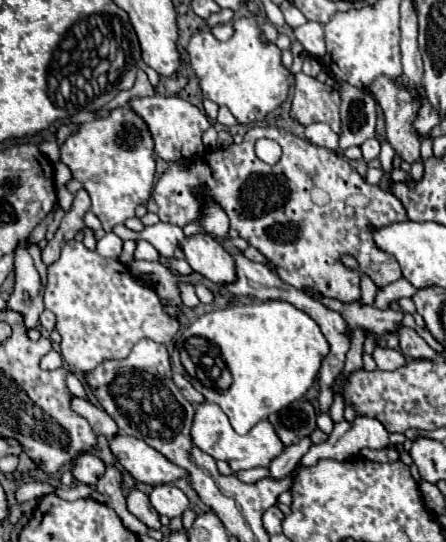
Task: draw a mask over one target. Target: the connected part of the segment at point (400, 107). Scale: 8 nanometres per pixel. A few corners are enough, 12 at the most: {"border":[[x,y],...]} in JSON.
{"border":[[376,79],[370,91],[384,111],[388,141],[412,165],[420,109],[408,85]]}

